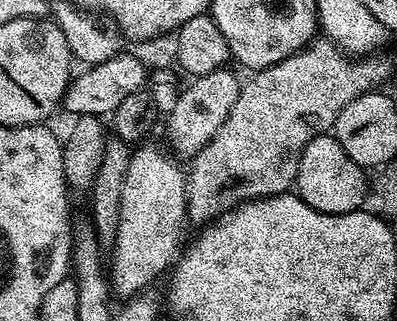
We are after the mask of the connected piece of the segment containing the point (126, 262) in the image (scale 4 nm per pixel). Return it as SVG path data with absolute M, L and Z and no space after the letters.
M144 142L139 145L133 151L132 157L130 158L130 166L126 170L126 182L122 186L122 210L120 211L120 221L118 222L118 234L116 235L116 242L112 245L110 252L110 288L113 293L116 292L120 295L120 298L131 298L136 295L137 292L143 292L149 287L148 284L151 280L156 280L160 275L167 273L169 269L173 267L174 261L177 259L178 253L182 248L182 240L180 244L180 231L183 230L184 224L186 225L186 217L188 215L188 182L186 179L185 169L180 169L181 161L177 159L171 151L159 148L158 145L152 144L153 142Z

